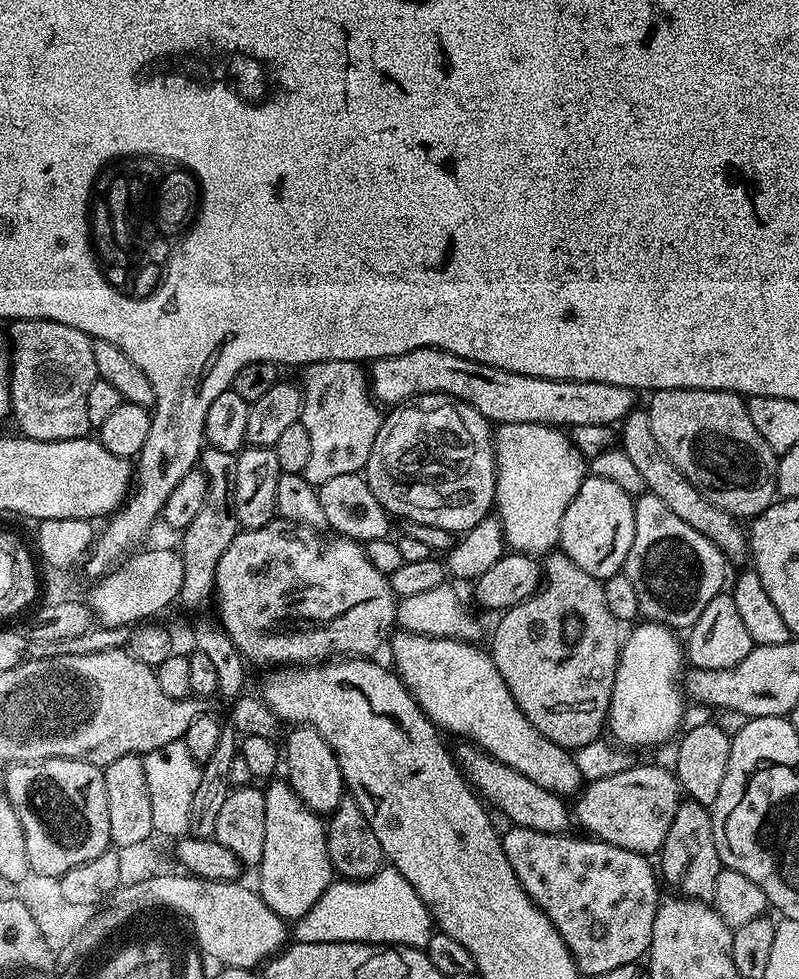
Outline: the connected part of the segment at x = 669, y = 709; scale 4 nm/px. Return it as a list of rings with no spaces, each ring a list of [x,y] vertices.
[[[640,622],[636,626],[626,636],[632,644],[626,639],[623,641],[628,652],[620,649],[624,668],[616,666],[610,709],[610,730],[626,736],[629,745],[648,744],[681,723],[676,717],[676,696],[672,696],[672,688],[668,688],[668,668],[672,668],[672,660],[676,660],[676,649],[682,646],[681,641],[672,637],[675,636],[673,629],[663,624]]]

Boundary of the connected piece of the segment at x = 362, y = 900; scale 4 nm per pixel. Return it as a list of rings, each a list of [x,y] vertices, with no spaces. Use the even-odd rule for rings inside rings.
[[[384,866],[373,880],[361,880],[353,882],[343,878],[337,879],[326,891],[322,894],[322,898],[318,900],[308,911],[305,916],[300,917],[294,924],[294,936],[299,943],[302,944],[325,944],[326,942],[350,942],[351,944],[406,944],[411,948],[419,948],[421,950],[427,949],[428,939],[432,936],[434,931],[434,921],[432,913],[428,910],[428,905],[422,902],[422,898],[414,890],[414,886],[406,879],[397,868],[391,866]]]

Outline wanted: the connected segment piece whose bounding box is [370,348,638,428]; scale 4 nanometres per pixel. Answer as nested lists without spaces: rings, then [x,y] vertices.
[[[419,348],[406,354],[387,356],[375,361],[370,368],[370,384],[381,401],[386,400],[390,406],[408,402],[411,396],[432,396],[437,392],[440,396],[453,396],[464,404],[469,404],[477,413],[477,417],[489,422],[513,424],[514,422],[530,422],[531,424],[550,424],[553,426],[616,426],[632,412],[637,411],[637,389],[626,386],[614,386],[606,382],[586,382],[585,380],[543,380],[537,376],[527,376],[517,372],[507,372],[494,366],[479,364],[461,356],[444,352],[441,348]]]

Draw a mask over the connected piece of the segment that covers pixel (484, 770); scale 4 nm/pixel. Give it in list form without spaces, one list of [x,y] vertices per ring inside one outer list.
[[[480,754],[476,765],[472,768],[470,780],[478,789],[479,795],[484,798],[489,796],[512,819],[511,823],[515,827],[557,834],[569,831],[570,808],[569,805],[568,808],[564,805],[567,804],[565,797],[555,796],[550,790],[542,790],[542,786],[534,786],[530,778],[518,774],[512,768],[507,768],[501,760],[494,760],[487,754]]]

